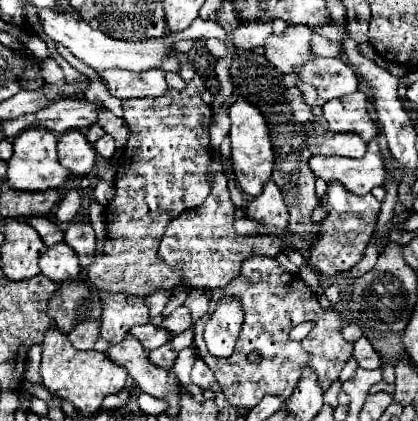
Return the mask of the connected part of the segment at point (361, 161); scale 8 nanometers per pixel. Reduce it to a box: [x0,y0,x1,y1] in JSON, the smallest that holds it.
[311,134,387,196]

